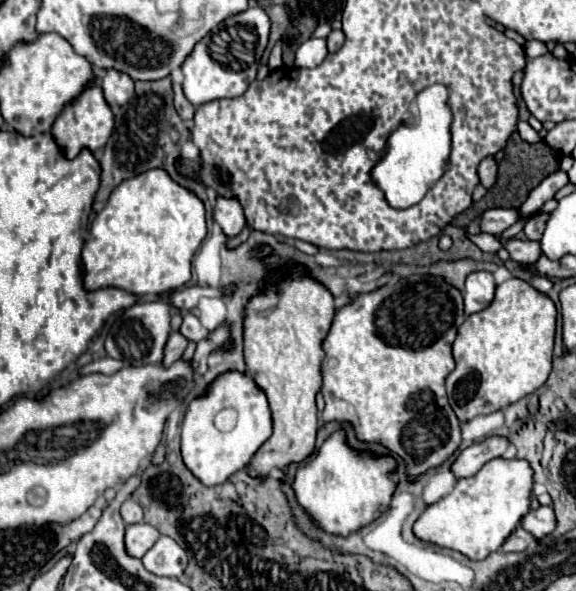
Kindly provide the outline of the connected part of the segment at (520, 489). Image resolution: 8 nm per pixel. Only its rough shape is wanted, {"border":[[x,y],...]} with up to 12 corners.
{"border":[[493,459],[413,525],[471,561],[531,509],[533,471]]}

